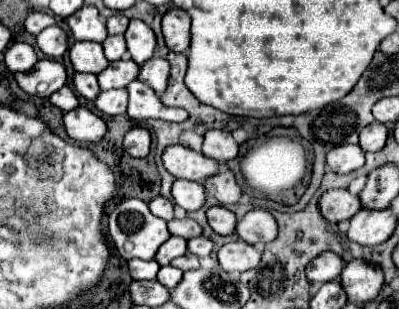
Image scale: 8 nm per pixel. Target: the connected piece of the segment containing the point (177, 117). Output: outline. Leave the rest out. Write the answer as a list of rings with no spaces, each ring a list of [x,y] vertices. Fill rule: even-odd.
[[[131,81],[127,85],[129,91],[129,109],[127,115],[135,121],[147,119],[165,119],[165,121],[185,121],[187,113],[183,109],[167,107],[161,103],[157,93],[143,81]]]

